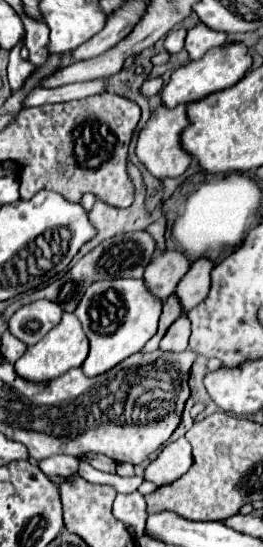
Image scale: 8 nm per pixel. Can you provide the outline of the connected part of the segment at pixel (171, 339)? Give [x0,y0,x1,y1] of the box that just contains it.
[161,315,191,351]

